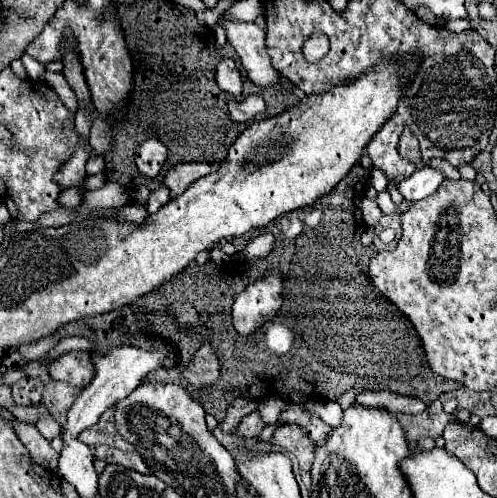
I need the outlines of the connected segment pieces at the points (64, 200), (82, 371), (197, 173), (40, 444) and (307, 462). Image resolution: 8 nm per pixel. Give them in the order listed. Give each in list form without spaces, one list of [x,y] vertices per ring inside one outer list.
[[[80,186],[65,189],[59,195],[58,201],[64,208],[76,208],[81,203],[83,192],[84,190]]]
[[[85,351],[63,353],[59,359],[47,361],[47,371],[55,381],[65,381],[75,387],[85,387],[93,379],[91,355]]]
[[[181,163],[167,173],[165,185],[171,191],[171,197],[179,197],[193,181],[205,177],[211,171],[213,171],[211,163]]]
[[[15,421],[15,433],[19,435],[21,443],[29,449],[29,455],[31,455],[31,459],[37,465],[47,467],[47,469],[55,469],[55,463],[57,463],[57,455],[59,453],[51,449],[49,441],[37,431],[37,427]]]
[[[285,423],[281,429],[275,431],[273,439],[275,445],[287,449],[289,453],[293,453],[299,461],[299,467],[309,471],[311,463],[313,463],[313,453],[315,453],[315,443],[301,431],[299,425],[295,423]]]

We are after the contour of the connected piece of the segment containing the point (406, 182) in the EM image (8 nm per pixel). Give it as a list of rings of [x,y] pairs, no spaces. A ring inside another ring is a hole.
[[[423,167],[399,183],[399,193],[403,195],[403,201],[415,203],[415,201],[425,199],[431,193],[435,193],[437,187],[441,185],[441,181],[443,181],[443,175],[439,171],[435,171],[431,167]]]

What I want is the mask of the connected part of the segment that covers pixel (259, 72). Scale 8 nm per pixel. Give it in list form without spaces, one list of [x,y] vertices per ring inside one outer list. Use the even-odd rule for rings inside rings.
[[[225,21],[219,23],[227,29],[227,39],[233,43],[247,77],[259,87],[281,87],[281,77],[271,65],[271,57],[267,55],[265,45],[265,31],[259,29],[255,23],[239,23],[239,21]]]

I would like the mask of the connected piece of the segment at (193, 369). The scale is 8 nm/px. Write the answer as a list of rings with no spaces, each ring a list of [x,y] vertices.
[[[209,343],[201,345],[199,351],[195,353],[193,361],[187,365],[183,377],[193,385],[193,387],[205,387],[217,381],[219,377],[219,363],[215,357],[215,351]]]

